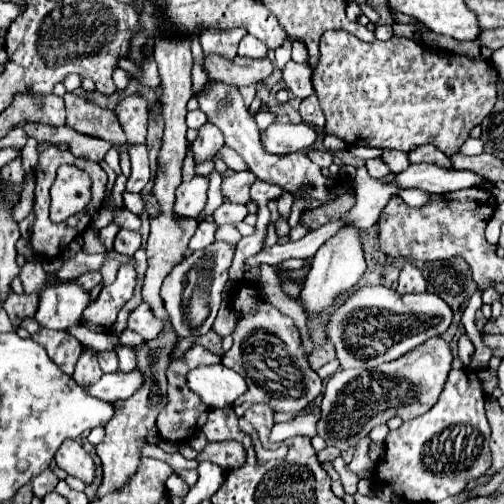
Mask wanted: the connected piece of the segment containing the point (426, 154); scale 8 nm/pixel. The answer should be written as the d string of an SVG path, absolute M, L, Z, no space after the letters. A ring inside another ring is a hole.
M420 146L420 148L412 150L408 156L410 156L410 162L412 162L412 164L428 162L428 164L436 164L436 166L442 166L442 168L448 168L448 170L452 168L450 158L448 158L444 152L436 150L434 146Z

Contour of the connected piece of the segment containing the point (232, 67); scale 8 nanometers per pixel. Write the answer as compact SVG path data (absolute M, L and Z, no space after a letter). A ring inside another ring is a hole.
M204 54L202 56L202 68L208 74L210 80L234 84L234 86L248 86L252 82L262 82L272 74L274 64L268 58L262 58L260 62L250 58L236 56L234 60L226 60L218 54Z

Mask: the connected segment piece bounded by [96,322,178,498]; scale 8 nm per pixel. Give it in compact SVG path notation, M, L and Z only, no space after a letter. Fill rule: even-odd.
M168 322L168 326L164 328L164 334L160 334L160 338L146 342L144 346L136 346L136 356L138 356L138 368L144 370L144 386L128 400L124 402L114 402L116 406L116 414L114 418L106 424L106 436L104 440L96 446L96 452L102 460L104 466L104 480L102 486L98 488L98 498L116 492L120 488L124 488L124 482L128 482L128 478L136 472L136 466L140 464L140 448L144 446L142 436L146 436L154 424L156 424L156 416L160 414L160 410L166 406L168 396L166 396L166 368L170 364L170 354L172 354L172 346L176 344L178 336L172 332L172 324Z

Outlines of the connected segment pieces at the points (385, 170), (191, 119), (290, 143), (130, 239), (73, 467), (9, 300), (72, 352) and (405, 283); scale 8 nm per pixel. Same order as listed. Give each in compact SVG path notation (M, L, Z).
M380 158L368 160L368 162L366 162L366 168L368 168L368 172L370 172L372 178L384 178L384 176L390 174L390 168L388 168Z
M192 110L192 112L188 112L186 122L188 122L190 128L200 128L200 126L204 126L208 122L208 118L206 118L206 114L202 110Z
M270 124L260 132L260 142L268 154L292 154L306 152L312 148L316 132L306 124Z
M120 230L116 234L116 240L114 240L114 250L118 254L124 254L124 256L132 256L138 248L142 246L142 236L140 232L132 232L132 230Z
M68 440L56 452L56 464L70 476L80 478L84 484L92 484L96 476L96 466L92 456L82 448L80 440Z
M10 292L6 296L6 300L2 302L2 308L6 310L6 314L10 316L10 320L20 326L20 322L28 316L34 316L36 312L36 306L38 306L38 294L32 292L32 294L14 294Z
M40 328L36 334L32 334L32 340L42 344L48 352L48 356L68 374L74 374L74 366L82 354L82 344L62 330L48 330Z
M406 262L402 266L400 282L398 282L396 292L398 294L406 294L406 292L426 292L426 280L424 280L420 268L416 268L412 262Z

